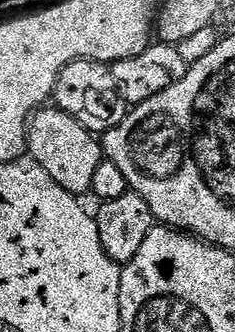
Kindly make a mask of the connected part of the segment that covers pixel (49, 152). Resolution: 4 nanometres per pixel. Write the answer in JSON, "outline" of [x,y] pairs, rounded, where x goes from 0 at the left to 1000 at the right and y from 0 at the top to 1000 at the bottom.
{"outline":[[[174,322],[123,352],[111,461],[170,494],[179,515],[196,515],[230,551],[328,587],[387,584],[400,515],[417,515],[417,491],[447,482],[430,416],[349,383],[332,358],[234,322]]]}

